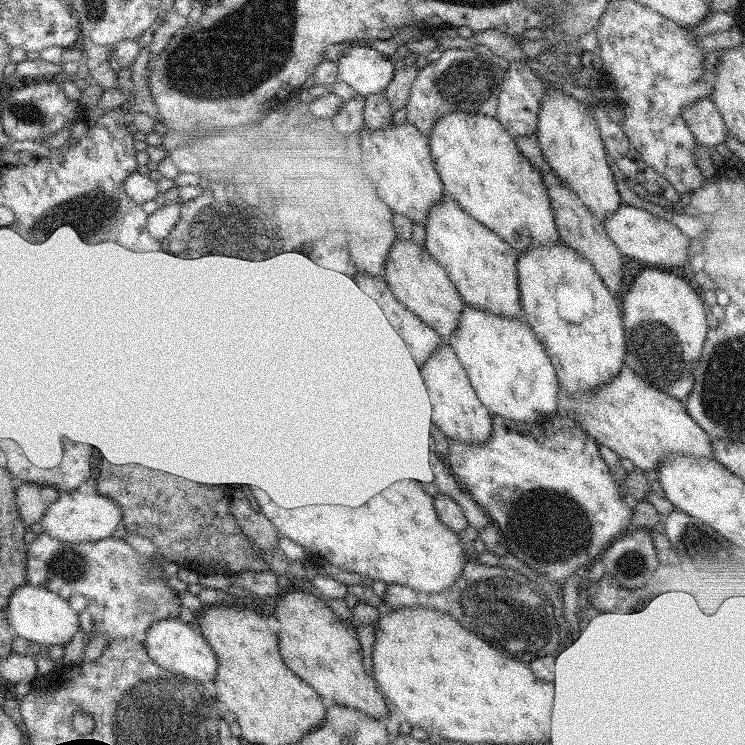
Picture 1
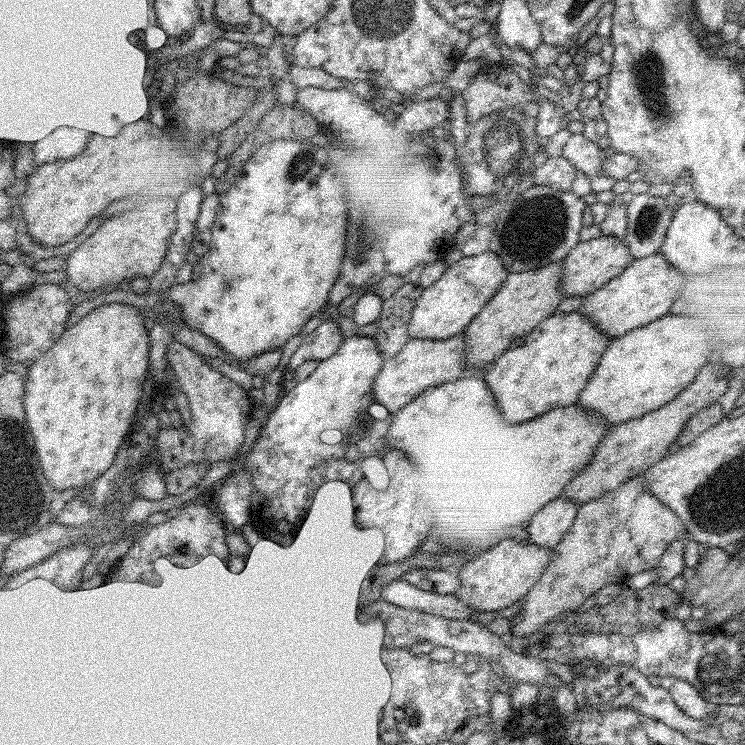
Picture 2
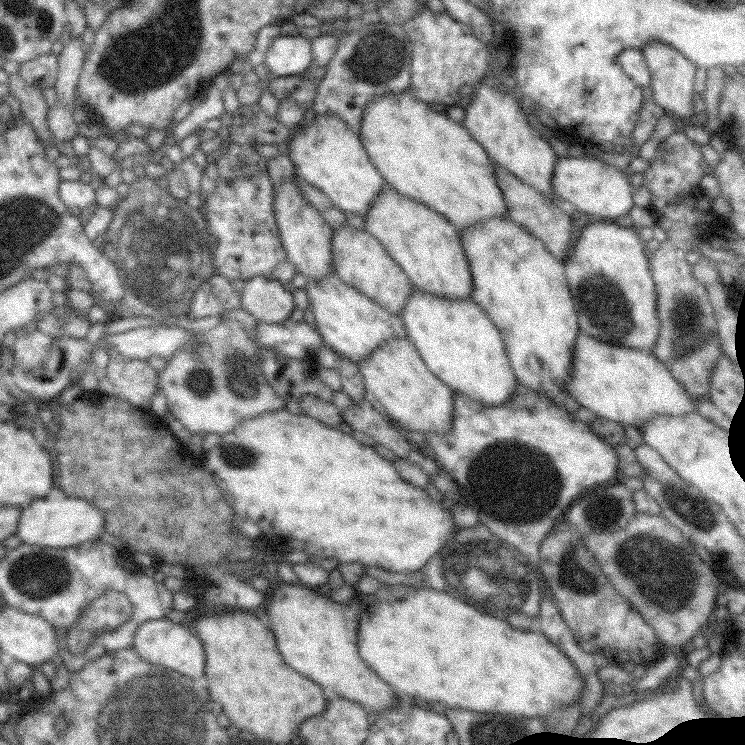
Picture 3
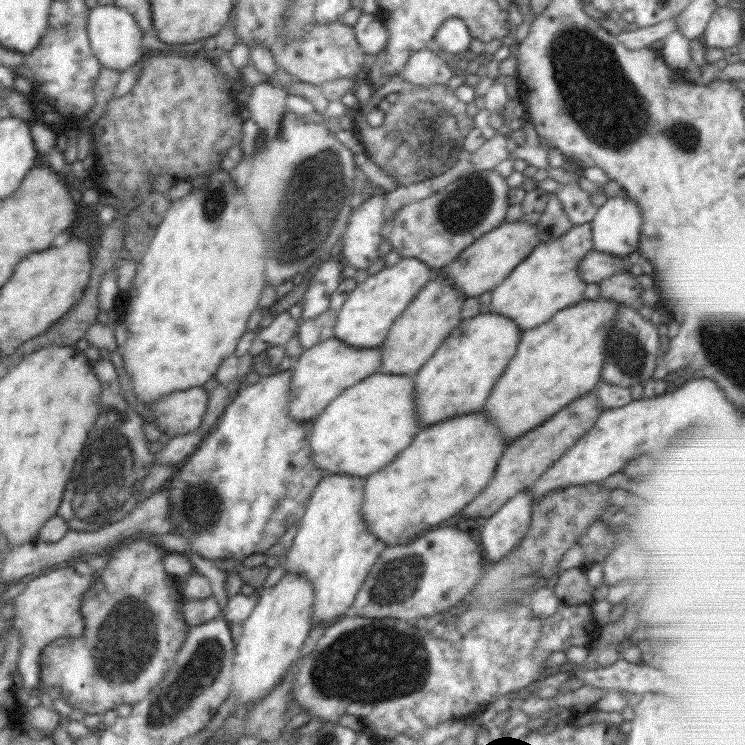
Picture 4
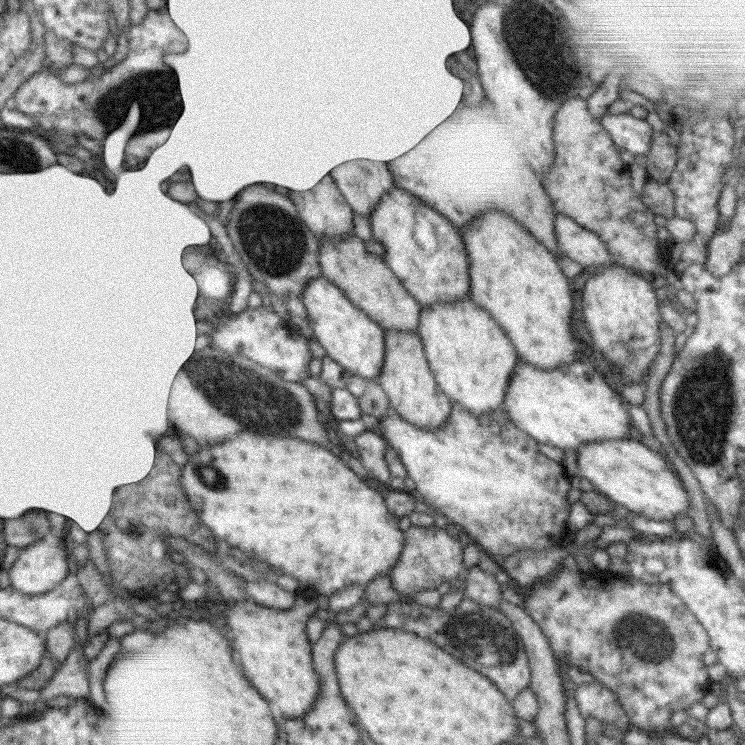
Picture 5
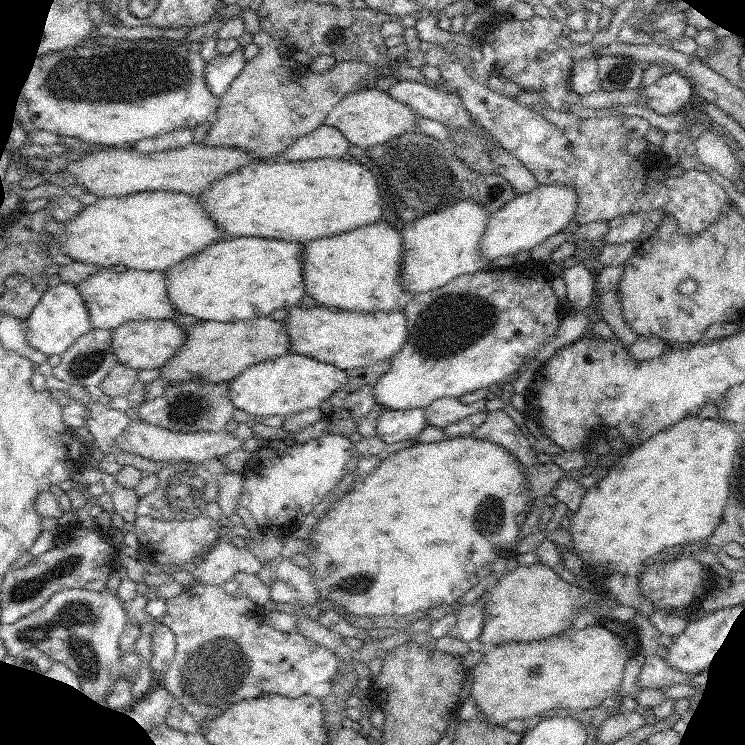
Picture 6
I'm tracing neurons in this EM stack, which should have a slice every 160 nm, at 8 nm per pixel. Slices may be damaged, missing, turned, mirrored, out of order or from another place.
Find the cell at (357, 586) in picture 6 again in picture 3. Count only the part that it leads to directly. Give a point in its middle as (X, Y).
(310, 488)

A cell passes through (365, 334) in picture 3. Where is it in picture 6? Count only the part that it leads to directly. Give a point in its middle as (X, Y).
(292, 384)

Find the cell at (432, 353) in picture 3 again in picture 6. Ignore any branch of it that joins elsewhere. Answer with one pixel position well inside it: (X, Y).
(360, 270)

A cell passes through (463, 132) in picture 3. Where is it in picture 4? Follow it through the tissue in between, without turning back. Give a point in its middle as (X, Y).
(559, 360)

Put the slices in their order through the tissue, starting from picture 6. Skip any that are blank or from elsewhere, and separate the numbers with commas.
6, 2, 5, 4, 1, 3

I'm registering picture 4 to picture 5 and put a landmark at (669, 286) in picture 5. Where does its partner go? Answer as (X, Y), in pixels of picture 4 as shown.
(482, 604)

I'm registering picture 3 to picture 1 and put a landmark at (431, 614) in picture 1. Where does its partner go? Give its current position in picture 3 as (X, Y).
(403, 582)

